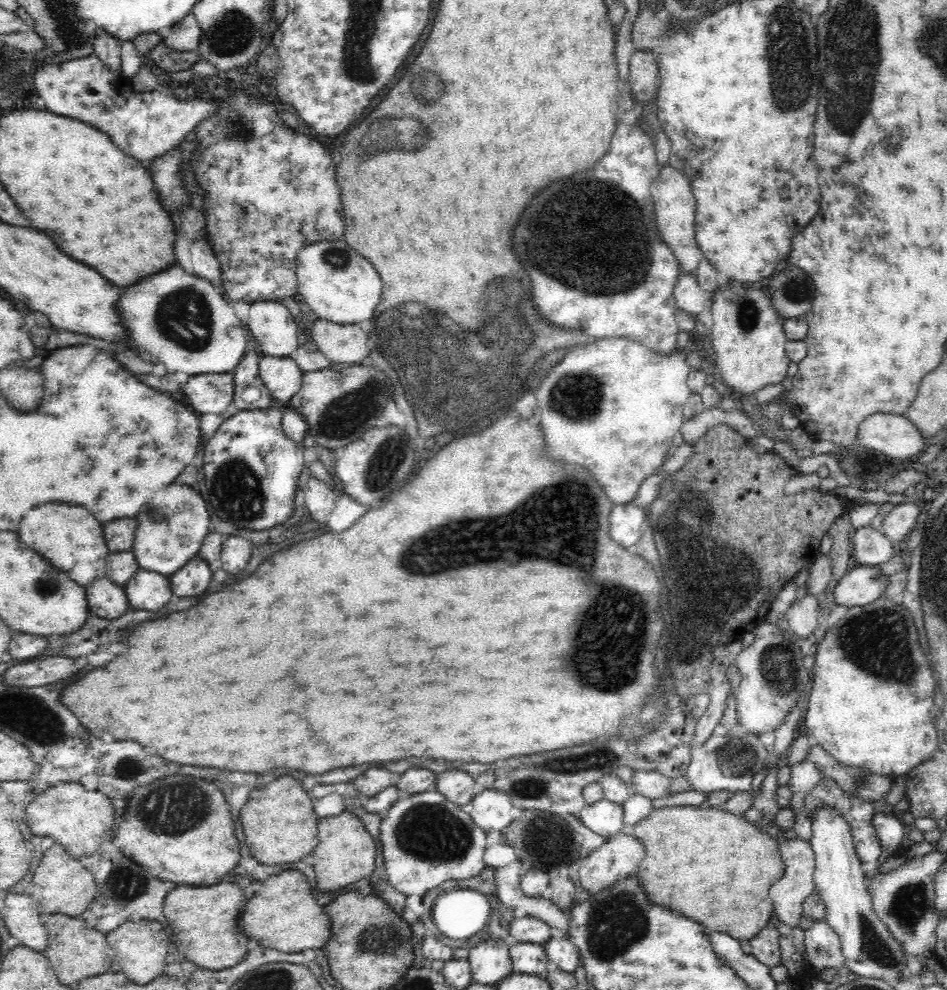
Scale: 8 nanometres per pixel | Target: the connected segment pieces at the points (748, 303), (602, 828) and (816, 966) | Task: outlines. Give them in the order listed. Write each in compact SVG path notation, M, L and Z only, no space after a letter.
M721 278L708 304L712 314L711 341L717 354L715 366L723 383L731 387L734 394L742 392L750 394L756 390L762 390L766 386L779 385L779 382L786 377L786 369L790 361L785 351L788 340L784 334L785 319L780 316L766 291L763 288L752 286L751 282Z
M606 797L598 799L591 805L585 805L580 814L582 822L596 834L610 840L624 827L624 809L622 805Z
M825 918L814 921L805 932L804 960L807 960L807 968L813 968L813 972L818 973L826 968L839 968L844 965L842 939Z

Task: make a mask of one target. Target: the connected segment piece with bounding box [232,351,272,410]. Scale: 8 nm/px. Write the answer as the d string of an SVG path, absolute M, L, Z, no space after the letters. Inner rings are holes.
M256 351L245 352L238 361L233 373L233 399L232 404L238 410L252 410L268 407L272 400L268 389L263 385L258 374L259 356ZM249 386L258 388L260 396L253 402L246 402L242 398L242 392Z

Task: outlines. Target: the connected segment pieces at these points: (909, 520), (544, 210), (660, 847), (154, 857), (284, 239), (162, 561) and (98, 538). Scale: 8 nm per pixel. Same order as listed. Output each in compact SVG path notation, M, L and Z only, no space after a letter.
M902 502L894 507L892 512L882 520L880 527L882 534L889 540L906 539L908 532L914 529L919 513L922 510L922 505L918 502Z
M618 119L614 134L611 136L611 143L592 168L576 172L576 174L570 174L566 178L558 178L550 186L540 188L532 196L532 200L524 206L524 210L520 212L516 224L512 226L512 250L516 250L516 258L522 260L522 268L528 274L528 280L530 280L529 299L531 305L543 322L558 330L579 330L579 332L588 334L588 336L592 336L592 338L597 340L626 338L626 340L631 340L632 342L642 343L646 348L658 355L666 355L675 352L679 347L676 340L678 340L678 333L681 330L675 317L678 310L673 297L673 286L677 276L680 274L680 265L676 255L674 255L674 251L669 248L660 236L656 224L650 185L659 175L659 170L662 166L656 159L655 144L649 134L644 132L639 126L638 121L635 124L628 124L623 119Z
M678 806L674 808L661 808L660 810L654 809L644 820L638 821L629 829L629 832L634 837L634 840L642 844L645 850L645 856L642 862L640 862L635 876L637 876L637 884L644 890L646 900L648 900L650 904L664 906L664 908L668 908L670 912L676 912L678 916L688 918L688 920L692 920L692 922L702 922L702 924L706 924L710 930L718 930L718 933L728 934L737 941L744 938L748 940L754 938L756 932L763 926L766 926L766 923L774 917L773 904L768 894L770 886L782 878L784 863L779 855L777 842L770 834L766 833L766 831L763 832L762 829L758 829L754 823L748 822L739 815L724 810L724 808Z
M182 774L166 776L139 786L127 800L124 820L119 823L113 845L134 864L148 868L152 876L158 876L158 880L170 880L178 886L218 884L222 876L238 864L240 850L228 804L222 794L224 792L220 792L214 784L208 784L202 778Z
M239 92L233 99L221 96L220 108L218 109L215 116L212 116L208 121L200 122L196 126L197 138L193 142L192 160L189 164L191 164L196 180L207 192L207 200L204 200L207 230L205 238L222 266L222 292L232 303L240 300L253 303L281 301L286 300L286 298L297 299L297 254L302 248L310 246L310 244L318 244L318 242L324 242L324 240L328 242L340 240L346 230L344 212L342 212L343 206L340 204L340 190L338 190L338 184L334 180L334 172L336 172L334 160L328 154L328 150L322 148L316 142L318 138L307 138L306 135L300 135L283 124L279 117L280 107L274 99L261 99L255 96L246 96L245 92Z
M172 484L158 492L136 518L136 540L134 540L134 556L138 569L154 568L154 572L169 576L180 570L190 558L196 556L202 546L204 536L210 528L210 514L206 502L190 488Z
M48 504L34 508L26 514L26 518L22 518L18 534L22 542L42 554L42 558L46 558L52 566L60 568L62 572L72 572L68 576L84 588L94 580L106 577L108 550L102 540L102 524L98 524L98 520L94 520L82 506Z

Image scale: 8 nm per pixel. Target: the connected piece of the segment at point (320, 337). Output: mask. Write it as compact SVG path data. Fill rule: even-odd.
M317 318L309 332L315 346L331 363L357 363L370 350L367 345L368 335L359 323L338 325Z

